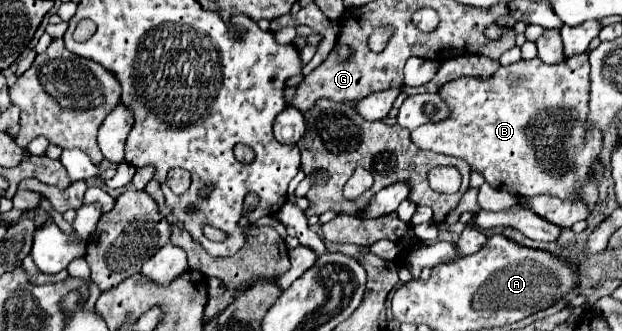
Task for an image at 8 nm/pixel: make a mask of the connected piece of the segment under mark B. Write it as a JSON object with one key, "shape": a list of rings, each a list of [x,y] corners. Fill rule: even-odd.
{"shape":[[[587,53],[569,57],[559,65],[545,65],[539,61],[539,57],[531,61],[517,61],[507,67],[499,67],[489,79],[459,77],[449,81],[449,85],[443,85],[439,95],[451,109],[451,117],[411,131],[411,139],[419,149],[465,159],[469,167],[479,171],[493,189],[507,191],[513,197],[555,195],[559,199],[567,199],[579,195],[581,199],[589,201],[589,209],[593,209],[593,203],[597,201],[597,185],[589,175],[593,161],[603,149],[603,143],[597,129],[585,135],[585,119],[589,109]]]}

